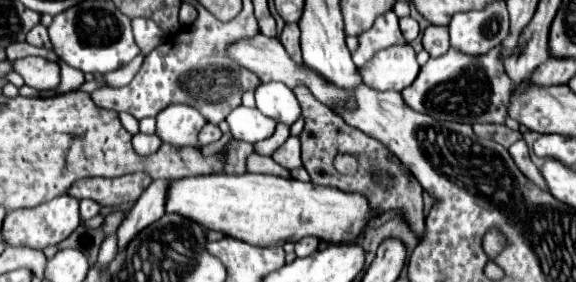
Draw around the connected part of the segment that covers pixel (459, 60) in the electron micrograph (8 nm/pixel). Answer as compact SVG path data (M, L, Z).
M498 47L482 57L464 57L456 49L446 55L428 59L426 67L420 69L416 81L402 91L404 103L424 115L432 115L440 121L458 123L502 123L508 119L510 97L514 85L502 65L498 65Z

